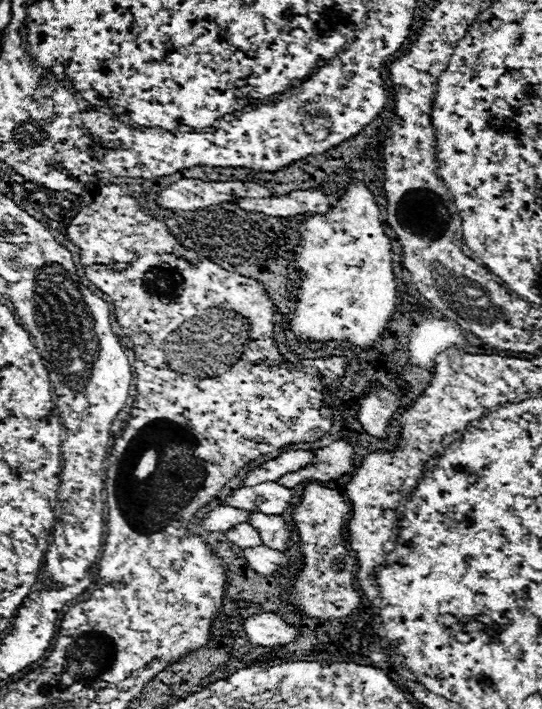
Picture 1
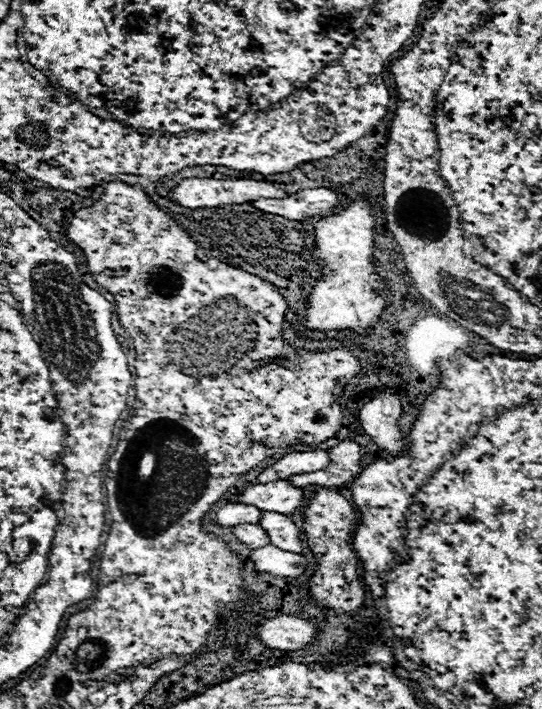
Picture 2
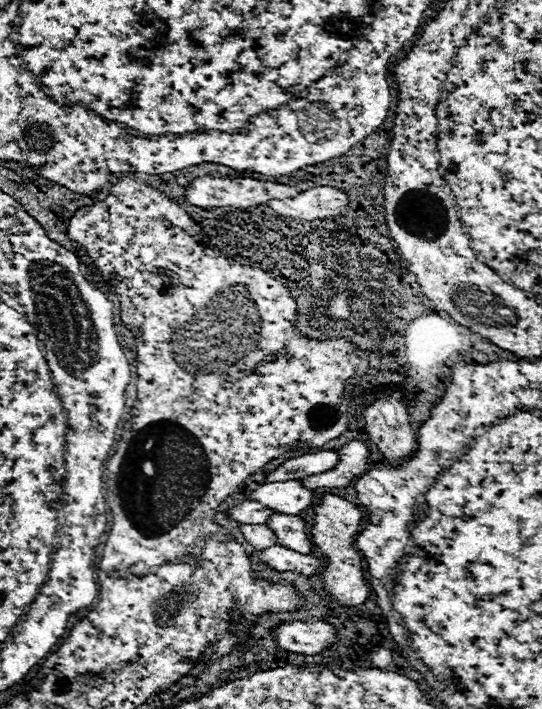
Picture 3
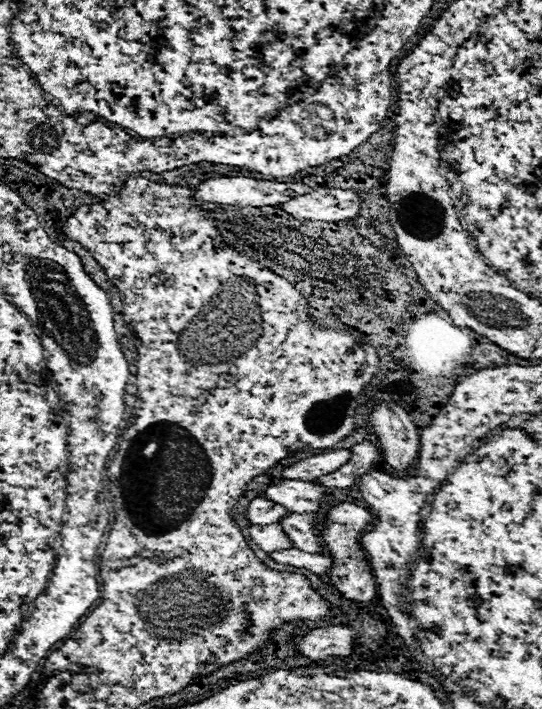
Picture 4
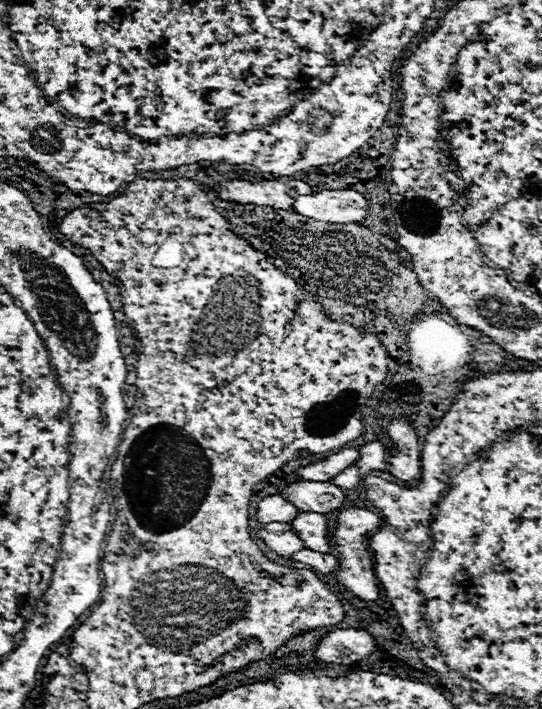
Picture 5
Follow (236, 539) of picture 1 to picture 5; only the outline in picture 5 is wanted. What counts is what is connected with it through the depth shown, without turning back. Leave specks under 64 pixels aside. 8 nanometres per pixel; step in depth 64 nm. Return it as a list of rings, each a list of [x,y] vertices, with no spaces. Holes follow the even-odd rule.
[[[272,522],[266,526],[260,526],[256,530],[256,536],[276,554],[294,554],[294,550],[302,548],[302,542],[298,538],[294,538],[294,534],[290,532],[290,524],[286,522]]]

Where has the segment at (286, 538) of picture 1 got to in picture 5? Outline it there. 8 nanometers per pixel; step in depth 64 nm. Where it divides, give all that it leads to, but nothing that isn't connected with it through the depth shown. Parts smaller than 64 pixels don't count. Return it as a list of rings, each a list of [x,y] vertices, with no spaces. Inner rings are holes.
[[[302,512],[294,520],[290,520],[290,526],[292,526],[292,532],[302,540],[304,548],[322,552],[322,554],[330,552],[326,514]]]

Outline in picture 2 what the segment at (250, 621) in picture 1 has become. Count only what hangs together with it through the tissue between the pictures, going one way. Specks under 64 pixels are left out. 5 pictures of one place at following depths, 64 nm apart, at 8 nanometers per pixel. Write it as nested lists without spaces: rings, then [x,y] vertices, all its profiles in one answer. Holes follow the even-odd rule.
[[[274,616],[274,618],[262,618],[256,626],[256,636],[262,644],[278,650],[300,650],[310,646],[310,642],[316,638],[316,624],[310,624],[302,618],[294,616]]]

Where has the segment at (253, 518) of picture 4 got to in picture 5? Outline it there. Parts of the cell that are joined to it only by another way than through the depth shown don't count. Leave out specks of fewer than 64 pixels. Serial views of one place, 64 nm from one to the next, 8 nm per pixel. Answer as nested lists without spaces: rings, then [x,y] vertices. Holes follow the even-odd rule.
[[[266,496],[256,506],[256,520],[260,524],[270,522],[290,522],[298,512],[294,512],[294,506],[288,500],[282,500],[280,496]]]

